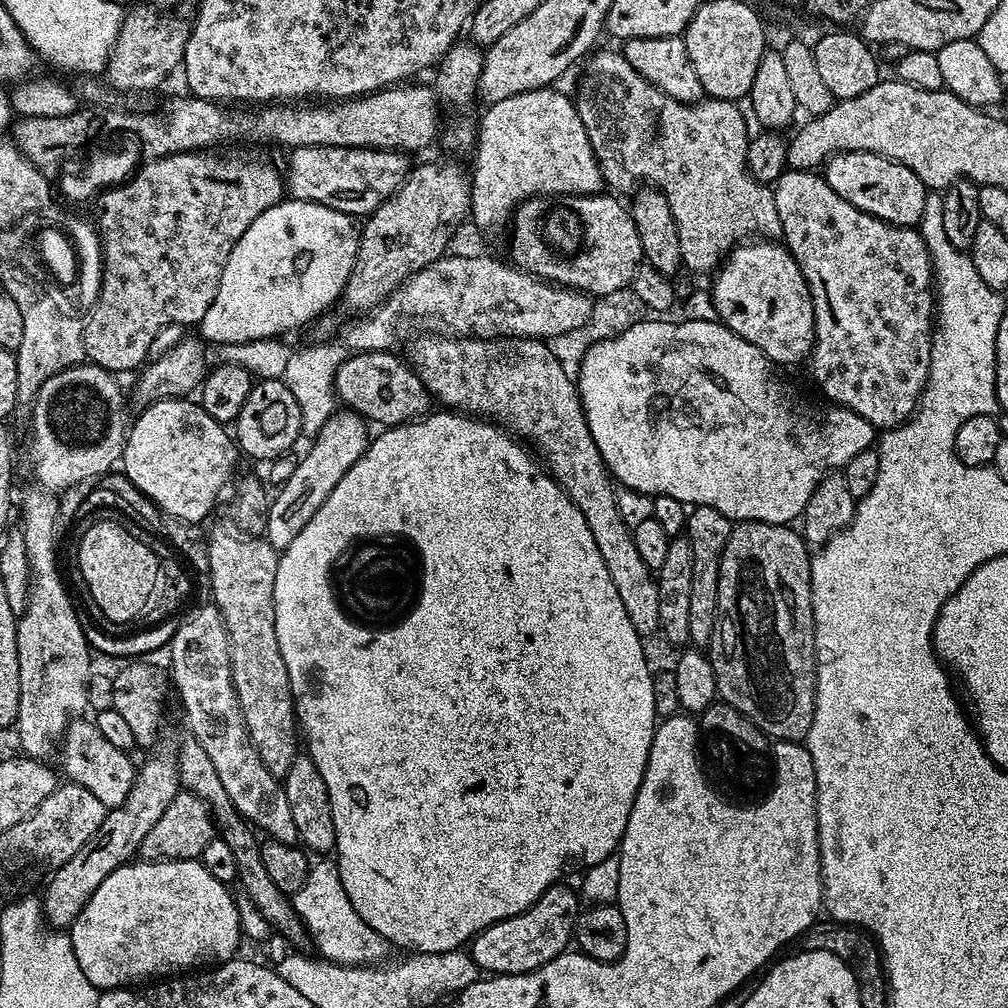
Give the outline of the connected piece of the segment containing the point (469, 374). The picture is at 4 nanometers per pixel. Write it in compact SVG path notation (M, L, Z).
M428 334L424 337L425 340L413 342L410 363L426 386L428 395L433 401L440 403L441 400L445 409L455 410L472 418L487 418L493 425L507 430L513 437L521 441L533 440L536 443L535 455L542 461L553 481L560 485L560 490L576 503L577 513L583 516L584 522L590 526L592 540L598 542L600 563L606 566L610 578L614 578L614 586L618 586L618 594L622 594L622 606L626 606L626 614L630 614L634 630L641 638L657 635L660 632L660 619L658 586L653 569L648 568L646 562L642 562L642 558L638 558L632 529L624 523L618 510L618 488L590 434L577 381L568 377L568 372L560 365L559 358L547 348L549 345L543 339L516 338L508 343L483 338L445 338L439 334Z

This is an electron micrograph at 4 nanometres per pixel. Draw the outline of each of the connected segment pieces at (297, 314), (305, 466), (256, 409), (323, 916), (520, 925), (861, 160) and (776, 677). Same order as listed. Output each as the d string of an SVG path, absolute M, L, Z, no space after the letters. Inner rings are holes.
M281 200L270 206L270 210L258 214L258 218L246 226L246 234L238 238L234 250L230 250L218 282L218 294L214 294L210 310L206 310L198 325L199 335L205 341L212 340L213 345L245 344L251 340L280 338L285 335L283 332L310 323L343 297L359 249L360 228L353 217L314 202Z
M337 410L328 417L322 430L311 441L305 456L301 455L296 462L294 474L284 484L279 485L277 494L268 506L268 521L266 522L266 539L268 543L283 550L304 532L306 522L314 518L314 510L328 500L328 495L336 490L338 482L360 460L360 455L366 451L370 436L369 425L363 416L351 410Z
M261 379L253 383L250 398L246 398L246 406L242 406L240 417L234 421L234 439L243 455L245 452L263 462L270 462L283 452L293 451L292 443L301 439L300 415L298 402L294 402L294 394L290 394L283 379Z
M320 858L308 870L308 881L292 897L292 906L304 923L310 940L316 943L321 957L334 964L345 966L372 966L377 962L389 959L390 945L382 934L378 934L362 918L358 918L358 910L350 906L350 898L346 898L346 890L342 886L340 868L332 858Z
M557 882L546 890L546 894L542 894L542 898L538 898L538 902L534 902L534 906L527 908L522 914L507 916L505 920L499 920L494 926L490 926L478 933L470 941L470 955L476 967L488 974L532 972L560 955L573 943L576 919L578 919L582 911L581 897L575 891L573 892L564 885L564 882Z
M839 152L823 165L822 175L834 194L842 194L842 198L846 198L846 202L858 210L885 220L888 224L919 225L926 210L926 198L930 192L918 174L896 160L887 160L885 156L873 152Z
M757 520L733 527L726 550L722 550L718 614L706 655L714 666L716 694L723 703L750 718L773 741L800 742L807 737L816 705L816 634L810 630L812 556L803 535L794 529L787 524L763 524Z

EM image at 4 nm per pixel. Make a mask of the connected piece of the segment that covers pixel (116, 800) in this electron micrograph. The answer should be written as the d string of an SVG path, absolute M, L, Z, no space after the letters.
M73 719L62 737L62 743L58 748L58 757L64 763L64 772L71 783L82 786L102 802L104 809L117 808L130 794L130 786L134 782L138 768L132 765L132 756L129 753L118 750L118 746L112 745L106 738L102 738L102 730L91 719Z

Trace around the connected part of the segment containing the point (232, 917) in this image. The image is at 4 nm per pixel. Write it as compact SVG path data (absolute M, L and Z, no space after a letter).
M146 860L124 864L118 870L114 870L114 874L110 874L110 878L106 878L106 882L98 886L98 890L94 890L94 894L72 924L70 935L74 946L74 958L78 958L78 966L82 966L82 974L86 974L86 978L90 978L90 982L98 990L136 986L141 982L155 981L157 978L172 978L203 969L205 966L224 964L237 955L236 947L239 946L240 940L242 941L240 915L236 909L233 893L228 892L231 892L229 885L218 882L218 878L213 878L199 860Z

